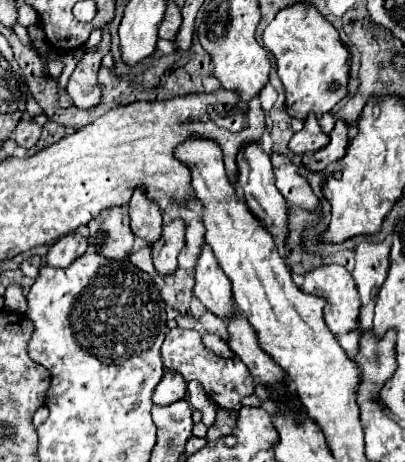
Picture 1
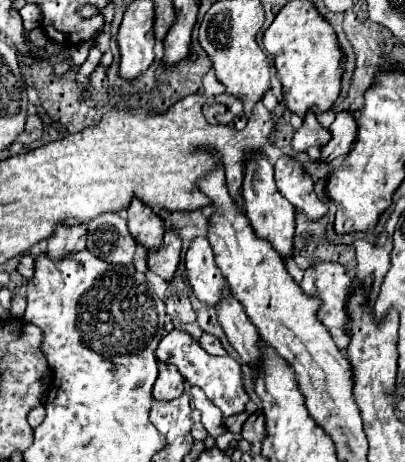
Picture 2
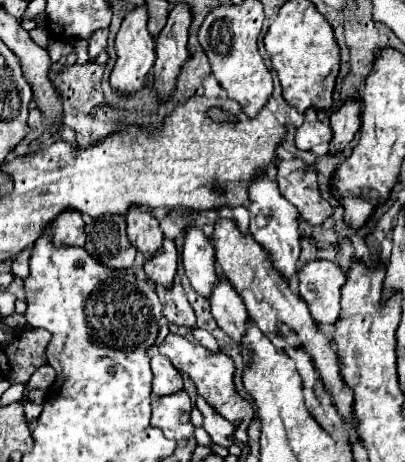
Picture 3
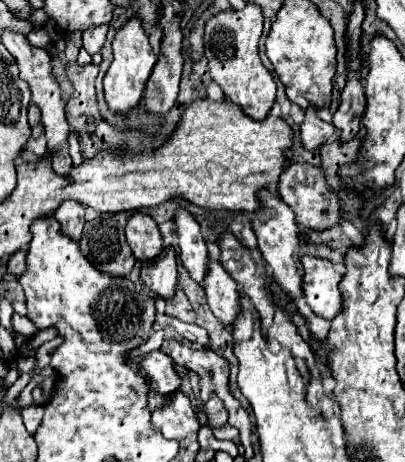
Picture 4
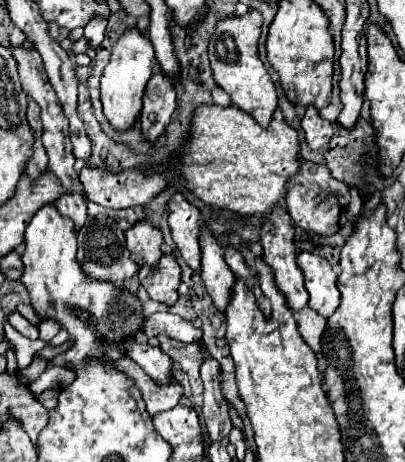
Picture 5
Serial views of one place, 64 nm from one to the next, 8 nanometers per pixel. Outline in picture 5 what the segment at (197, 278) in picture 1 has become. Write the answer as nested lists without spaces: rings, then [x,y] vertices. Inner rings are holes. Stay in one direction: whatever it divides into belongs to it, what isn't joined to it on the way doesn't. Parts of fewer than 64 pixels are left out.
[[[172,194],[168,202],[168,226],[172,232],[172,240],[178,246],[186,264],[192,270],[200,270],[200,212],[194,204],[186,200],[184,194]]]

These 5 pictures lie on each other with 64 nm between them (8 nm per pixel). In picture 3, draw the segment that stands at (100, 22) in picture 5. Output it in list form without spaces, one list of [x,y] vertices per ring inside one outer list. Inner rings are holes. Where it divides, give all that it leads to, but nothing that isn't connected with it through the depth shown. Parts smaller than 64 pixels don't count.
[[[106,28],[96,30],[88,38],[88,54],[90,54],[90,60],[94,60],[102,50],[106,50],[106,38],[108,38],[108,30]]]

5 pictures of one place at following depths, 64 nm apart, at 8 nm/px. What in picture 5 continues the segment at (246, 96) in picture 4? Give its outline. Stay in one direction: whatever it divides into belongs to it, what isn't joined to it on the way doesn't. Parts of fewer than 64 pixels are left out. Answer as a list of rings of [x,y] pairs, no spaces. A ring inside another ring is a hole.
[[[248,10],[246,16],[220,20],[216,24],[214,36],[210,38],[208,56],[210,56],[214,80],[218,82],[218,86],[222,86],[232,96],[232,102],[240,110],[250,114],[262,128],[268,128],[278,108],[278,98],[276,98],[274,82],[258,58],[260,26],[262,26],[262,14],[258,10]]]

